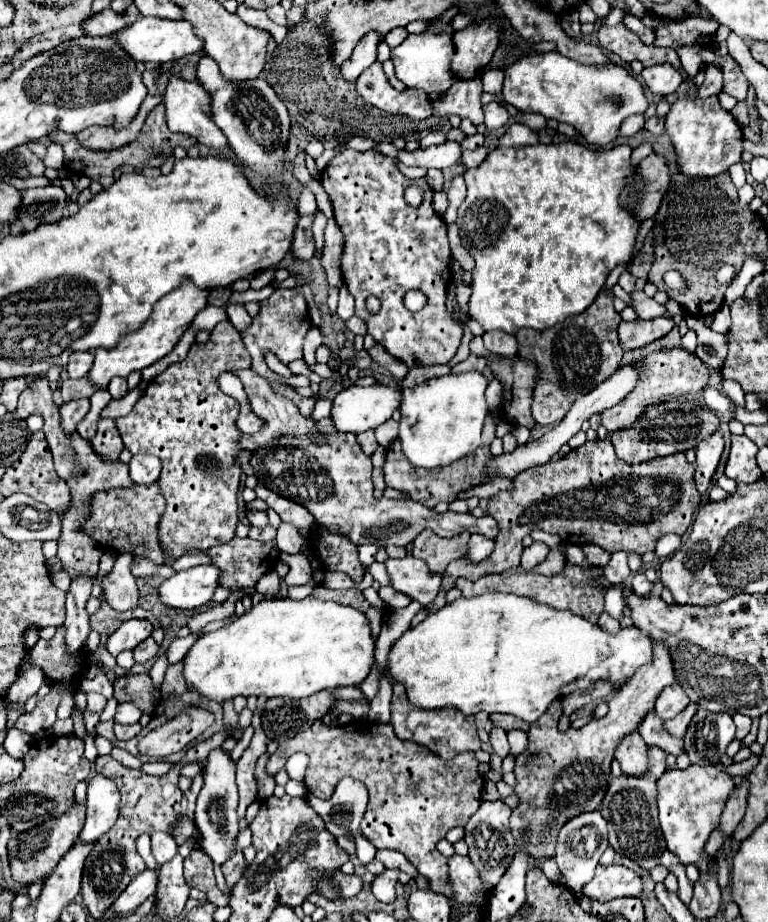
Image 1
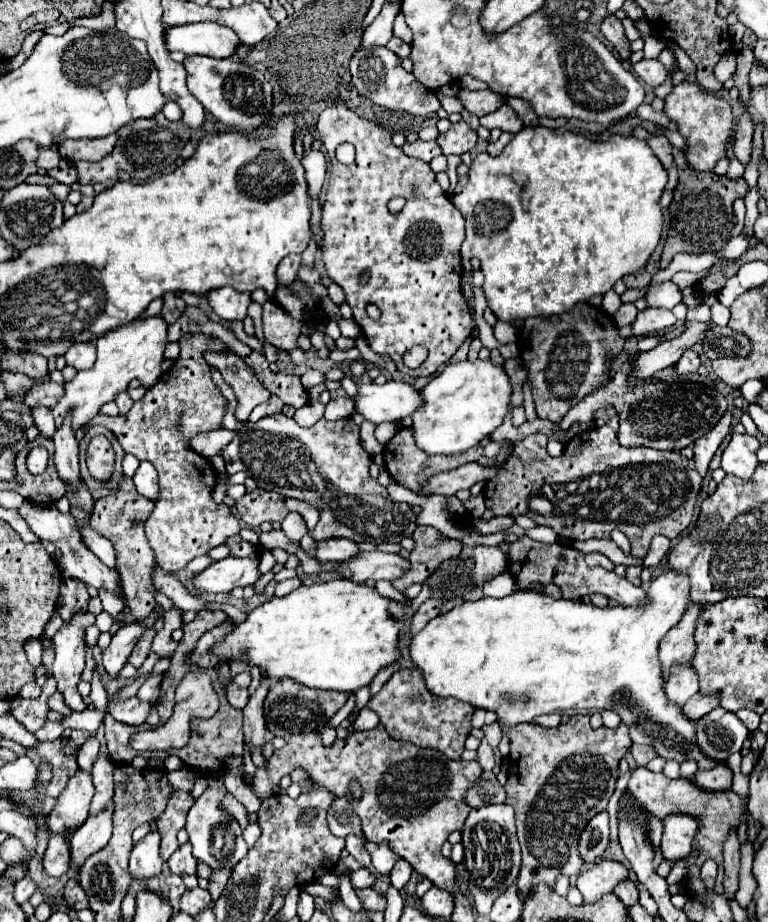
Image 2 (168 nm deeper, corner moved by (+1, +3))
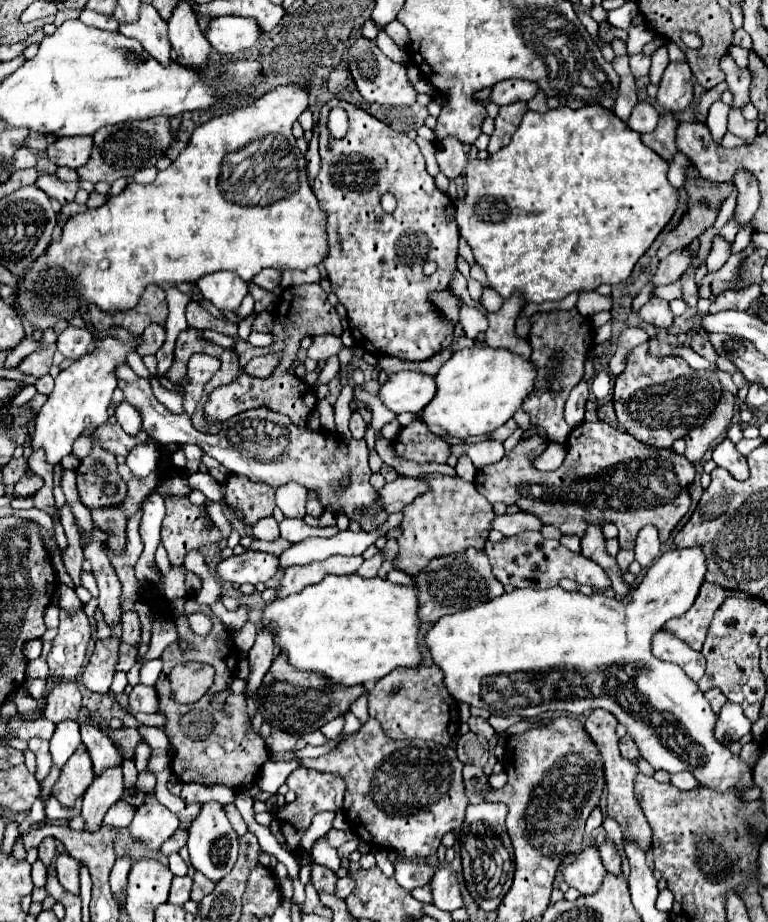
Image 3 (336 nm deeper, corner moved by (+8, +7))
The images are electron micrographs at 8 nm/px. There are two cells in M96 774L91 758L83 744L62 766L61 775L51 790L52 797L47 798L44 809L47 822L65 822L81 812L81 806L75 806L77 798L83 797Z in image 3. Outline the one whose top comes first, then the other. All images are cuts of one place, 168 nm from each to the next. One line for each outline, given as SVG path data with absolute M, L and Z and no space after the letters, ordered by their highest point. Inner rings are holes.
M80 744L62 766L61 775L55 782L51 795L57 798L61 807L73 809L77 798L85 795L94 778L96 774L89 753L85 746Z
M50 797L45 800L44 809L47 822L65 822L81 812L81 806L74 806L73 809L61 807L57 798Z

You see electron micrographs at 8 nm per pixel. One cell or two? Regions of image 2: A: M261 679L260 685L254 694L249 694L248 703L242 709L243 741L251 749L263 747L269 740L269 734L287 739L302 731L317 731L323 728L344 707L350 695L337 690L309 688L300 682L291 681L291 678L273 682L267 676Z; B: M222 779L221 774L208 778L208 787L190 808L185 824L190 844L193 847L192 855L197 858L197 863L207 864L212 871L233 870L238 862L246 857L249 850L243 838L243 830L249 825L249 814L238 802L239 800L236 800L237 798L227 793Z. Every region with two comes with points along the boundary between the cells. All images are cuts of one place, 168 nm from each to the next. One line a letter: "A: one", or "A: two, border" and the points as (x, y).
A: two, border (272, 682), (262, 705), (268, 734)
B: two, border (227, 793), (219, 801), (219, 805), (224, 812), (236, 820), (242, 831)

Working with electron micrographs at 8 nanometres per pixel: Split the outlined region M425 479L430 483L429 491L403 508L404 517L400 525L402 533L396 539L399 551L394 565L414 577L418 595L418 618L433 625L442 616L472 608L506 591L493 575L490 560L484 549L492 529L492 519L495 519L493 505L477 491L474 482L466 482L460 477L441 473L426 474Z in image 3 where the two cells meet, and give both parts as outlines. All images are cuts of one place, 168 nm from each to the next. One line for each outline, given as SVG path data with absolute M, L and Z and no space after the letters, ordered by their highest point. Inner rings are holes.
M441 473L426 474L425 479L430 489L403 508L402 533L396 539L399 551L394 565L413 577L437 556L459 553L469 547L484 549L495 519L493 505L477 491L474 482Z
M473 547L448 556L437 556L414 577L414 582L418 595L418 618L430 625L442 616L472 608L506 592L493 575L485 549Z

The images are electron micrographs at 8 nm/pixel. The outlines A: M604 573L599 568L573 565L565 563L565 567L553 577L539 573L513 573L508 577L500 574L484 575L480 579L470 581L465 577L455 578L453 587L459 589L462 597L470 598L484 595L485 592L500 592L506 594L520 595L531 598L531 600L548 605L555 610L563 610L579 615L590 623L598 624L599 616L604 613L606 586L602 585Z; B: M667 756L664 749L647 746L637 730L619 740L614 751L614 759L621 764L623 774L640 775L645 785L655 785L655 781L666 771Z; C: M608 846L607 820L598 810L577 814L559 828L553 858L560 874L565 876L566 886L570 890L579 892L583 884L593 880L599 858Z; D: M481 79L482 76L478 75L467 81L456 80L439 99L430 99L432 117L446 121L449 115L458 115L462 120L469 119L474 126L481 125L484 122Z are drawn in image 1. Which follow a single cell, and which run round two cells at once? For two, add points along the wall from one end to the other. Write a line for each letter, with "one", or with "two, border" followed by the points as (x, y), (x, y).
A: one
B: two, border (648, 746), (646, 748), (646, 769), (639, 774)
C: one
D: one

